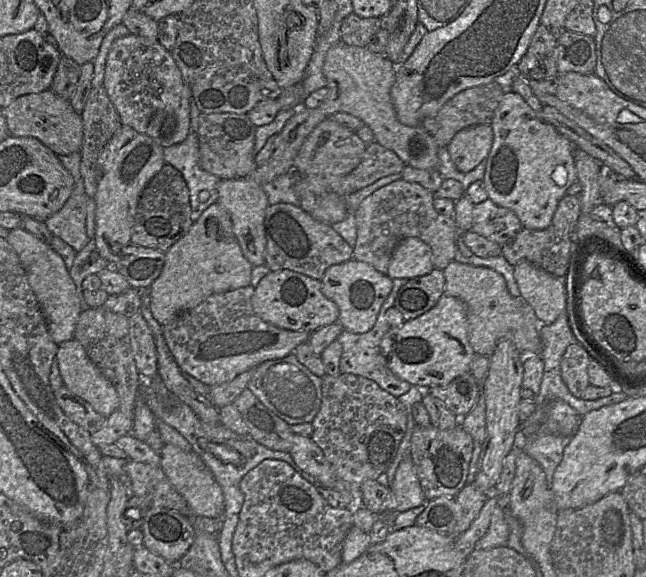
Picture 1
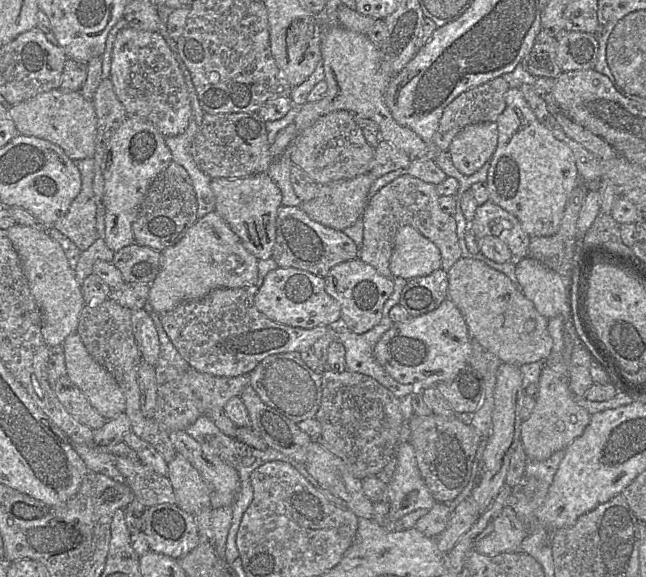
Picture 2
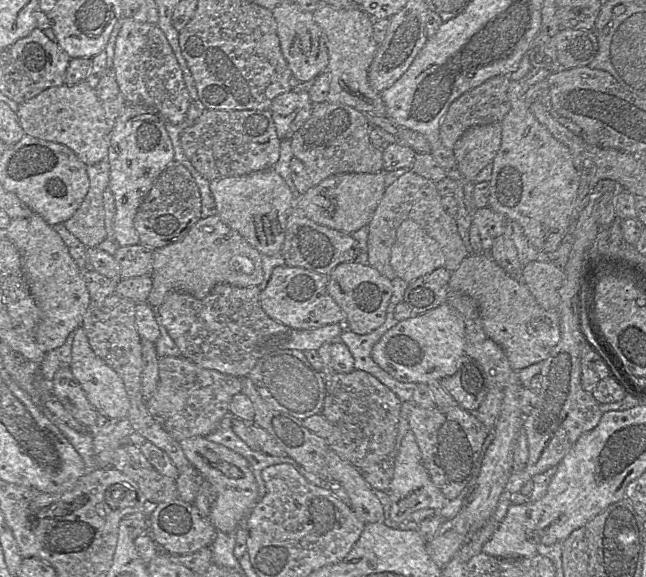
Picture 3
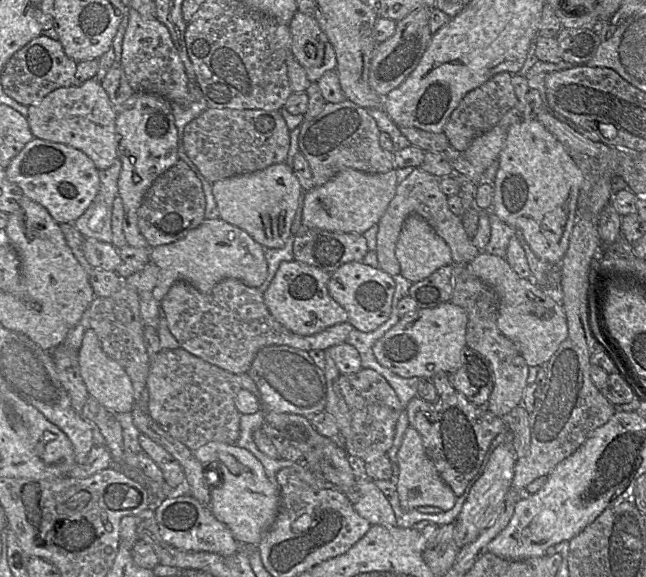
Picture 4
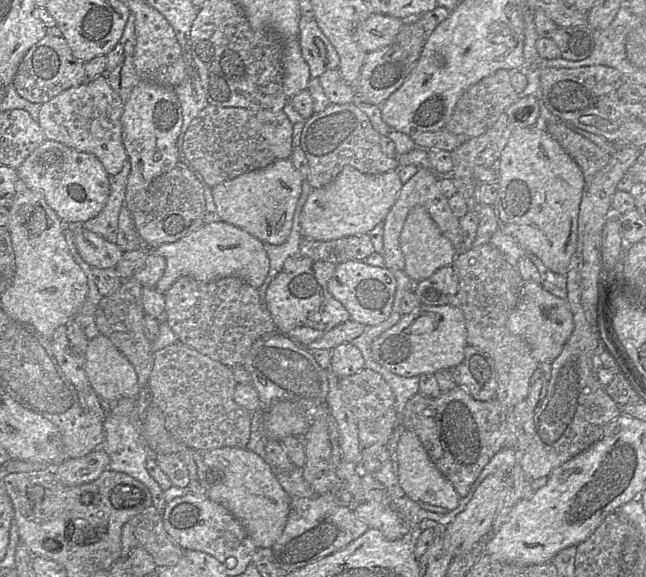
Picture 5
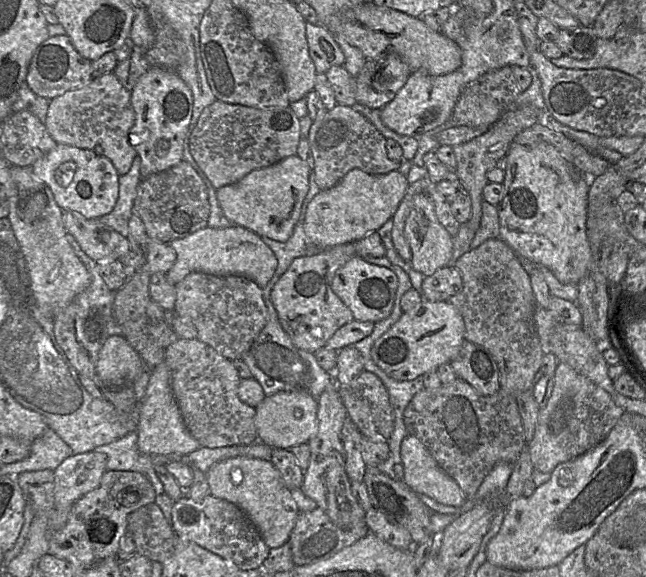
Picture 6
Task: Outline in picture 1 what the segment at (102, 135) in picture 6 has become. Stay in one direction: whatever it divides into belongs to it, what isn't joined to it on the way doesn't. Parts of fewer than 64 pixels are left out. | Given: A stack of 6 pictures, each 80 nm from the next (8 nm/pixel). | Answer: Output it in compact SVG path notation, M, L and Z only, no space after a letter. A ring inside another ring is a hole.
M45 90L20 96L8 106L2 108L13 137L33 137L47 146L58 156L79 152L83 141L83 123L81 115L75 112L69 100L65 100L53 91Z

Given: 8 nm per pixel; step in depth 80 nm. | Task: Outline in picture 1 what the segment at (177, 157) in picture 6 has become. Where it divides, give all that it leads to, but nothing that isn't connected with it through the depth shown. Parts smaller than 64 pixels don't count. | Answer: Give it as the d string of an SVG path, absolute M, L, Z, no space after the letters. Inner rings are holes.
M121 126L99 156L99 182L94 195L95 244L99 255L111 264L119 259L122 249L130 243L140 196L149 181L166 164L163 147L151 137L129 126Z

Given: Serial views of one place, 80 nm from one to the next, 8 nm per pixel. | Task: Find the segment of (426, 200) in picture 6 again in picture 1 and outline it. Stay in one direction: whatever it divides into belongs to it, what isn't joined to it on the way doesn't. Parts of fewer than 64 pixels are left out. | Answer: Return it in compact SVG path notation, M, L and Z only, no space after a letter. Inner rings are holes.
M407 237L393 251L387 275L391 279L411 279L426 275L433 269L430 246L419 238Z

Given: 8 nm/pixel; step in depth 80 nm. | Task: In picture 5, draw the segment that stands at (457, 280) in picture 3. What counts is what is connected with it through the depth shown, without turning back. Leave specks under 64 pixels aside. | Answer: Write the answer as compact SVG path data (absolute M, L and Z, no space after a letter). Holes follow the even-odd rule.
M526 282L520 299L507 319L511 333L522 337L530 346L533 358L541 362L553 362L574 329L573 314L566 299L546 291L540 283Z

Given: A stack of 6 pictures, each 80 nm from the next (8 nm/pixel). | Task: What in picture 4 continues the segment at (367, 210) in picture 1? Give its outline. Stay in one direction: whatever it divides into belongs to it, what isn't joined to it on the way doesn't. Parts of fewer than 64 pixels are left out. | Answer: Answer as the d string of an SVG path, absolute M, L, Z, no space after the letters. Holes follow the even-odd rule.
M415 168L402 182L397 185L396 193L390 201L383 216L380 218L377 232L376 255L378 268L391 276L400 274L400 265L396 257L396 245L405 219L411 214L419 214L432 226L437 235L449 246L453 264L469 264L479 250L473 245L462 225L461 217L453 214L448 208L447 196L441 191L440 178Z

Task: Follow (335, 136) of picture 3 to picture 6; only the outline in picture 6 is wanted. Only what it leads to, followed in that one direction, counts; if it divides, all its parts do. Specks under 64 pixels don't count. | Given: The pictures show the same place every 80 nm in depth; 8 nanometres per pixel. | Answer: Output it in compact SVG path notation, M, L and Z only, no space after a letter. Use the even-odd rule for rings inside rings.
M335 105L320 120L313 121L306 137L313 156L314 180L320 190L336 185L352 169L368 174L387 174L398 170L400 162L387 156L386 138L352 107Z

